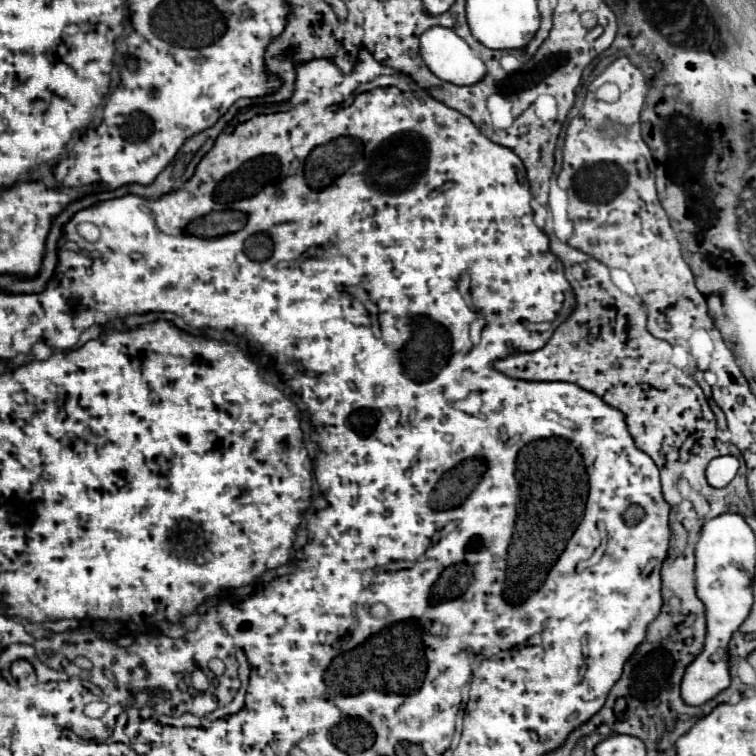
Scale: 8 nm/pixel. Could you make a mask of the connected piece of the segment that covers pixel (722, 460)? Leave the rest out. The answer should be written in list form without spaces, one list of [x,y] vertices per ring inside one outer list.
[[[716,457],[706,471],[708,483],[712,487],[726,487],[738,471],[738,459],[736,457]]]

